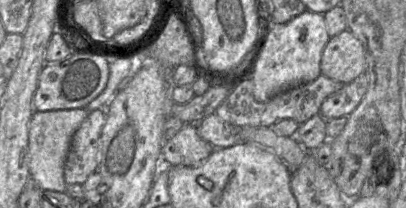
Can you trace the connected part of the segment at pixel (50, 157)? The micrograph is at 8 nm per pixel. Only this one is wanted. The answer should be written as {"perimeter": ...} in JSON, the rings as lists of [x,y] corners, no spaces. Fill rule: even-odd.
{"perimeter":[[[84,108],[35,111],[28,125],[28,155],[30,180],[43,191],[65,192],[64,164],[72,137],[88,116]]]}

